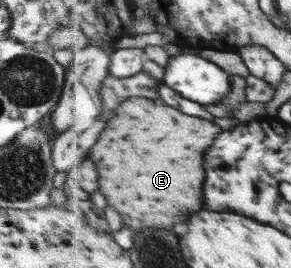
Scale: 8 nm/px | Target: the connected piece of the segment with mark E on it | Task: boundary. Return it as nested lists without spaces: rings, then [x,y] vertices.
[[[147,97],[128,98],[121,104],[121,108],[117,110],[117,116],[111,118],[109,122],[109,130],[105,130],[99,138],[99,144],[91,150],[91,158],[97,162],[99,172],[101,172],[101,192],[107,194],[107,200],[111,206],[115,206],[121,214],[127,226],[131,226],[133,230],[141,230],[141,228],[173,228],[173,224],[177,222],[187,222],[187,218],[193,212],[199,212],[203,208],[203,182],[205,182],[205,168],[203,168],[203,160],[205,160],[205,152],[207,148],[215,142],[215,138],[223,132],[221,126],[217,126],[215,122],[203,120],[203,118],[195,118],[195,116],[187,116],[177,108],[171,108],[167,104],[163,104],[163,100],[152,99]]]

